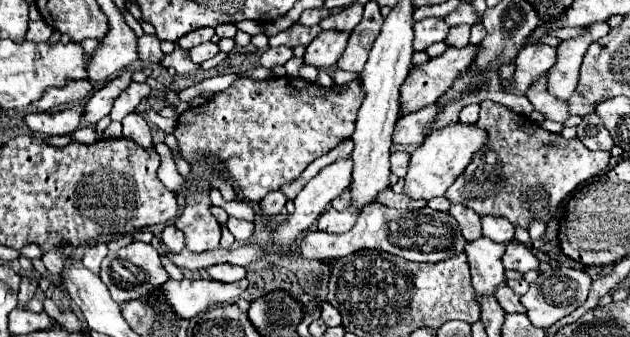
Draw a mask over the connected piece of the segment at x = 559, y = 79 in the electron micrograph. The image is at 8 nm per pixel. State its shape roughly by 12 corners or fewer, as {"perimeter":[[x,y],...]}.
{"perimeter":[[607,22],[563,40],[549,74],[549,92],[567,100],[587,46],[609,32]]}

